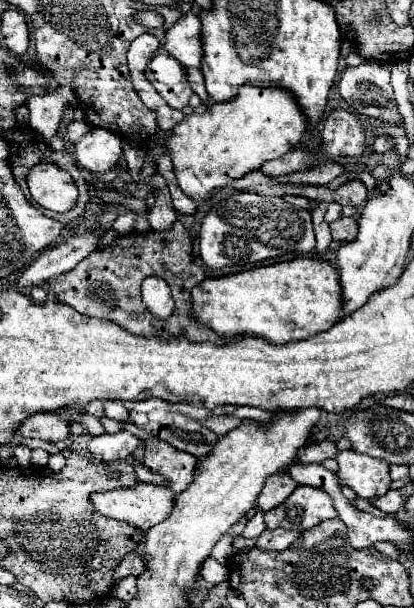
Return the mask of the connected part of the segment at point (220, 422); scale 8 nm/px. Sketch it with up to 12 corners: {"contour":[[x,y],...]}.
{"contour":[[209,417],[203,425],[211,427],[217,435],[225,435],[243,425],[243,419],[231,417]]}

